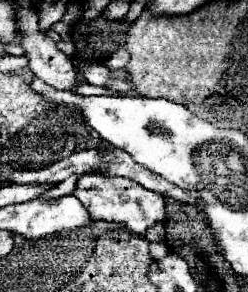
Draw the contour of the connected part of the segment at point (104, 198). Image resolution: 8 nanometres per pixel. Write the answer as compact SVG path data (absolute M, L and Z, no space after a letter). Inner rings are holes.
M88 172L78 178L78 186L76 186L74 194L88 208L88 212L94 220L118 222L124 228L128 228L132 234L138 234L138 236L144 236L146 228L150 228L154 222L166 220L162 194L146 190L144 186L136 184L134 180L110 178L110 176L100 176L100 172Z

